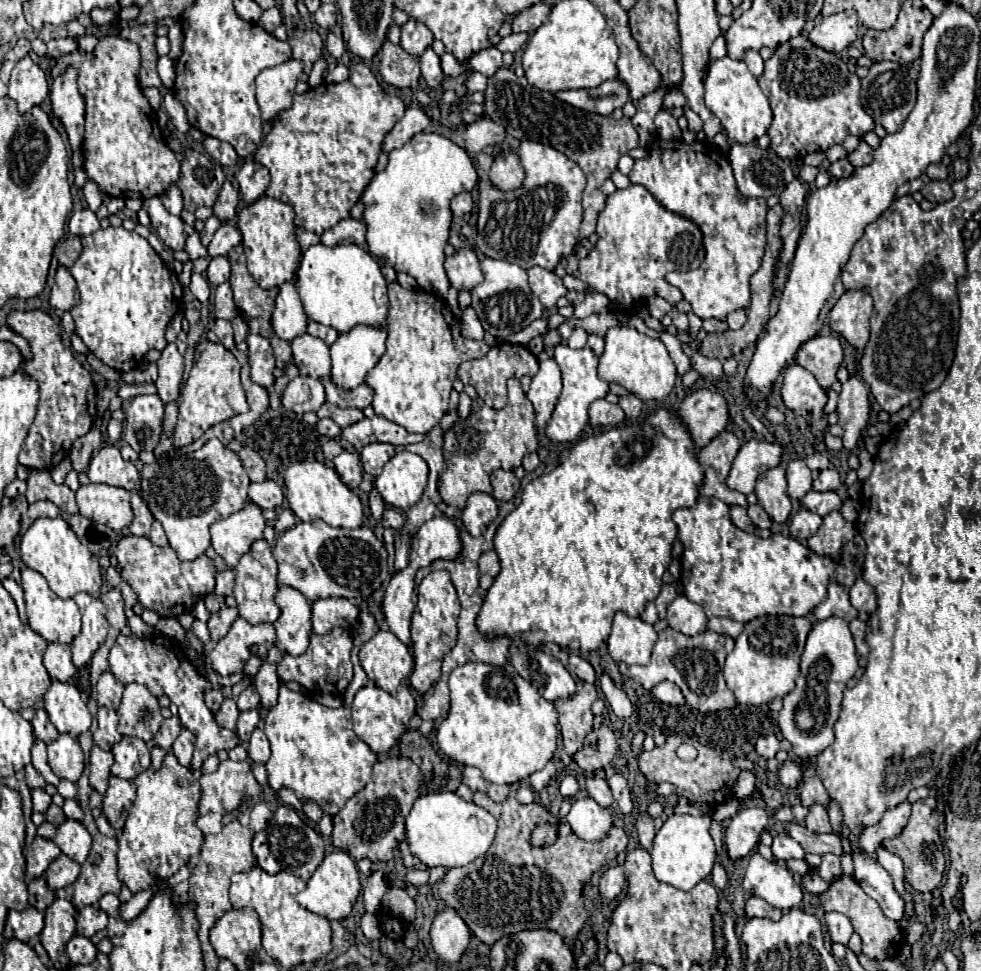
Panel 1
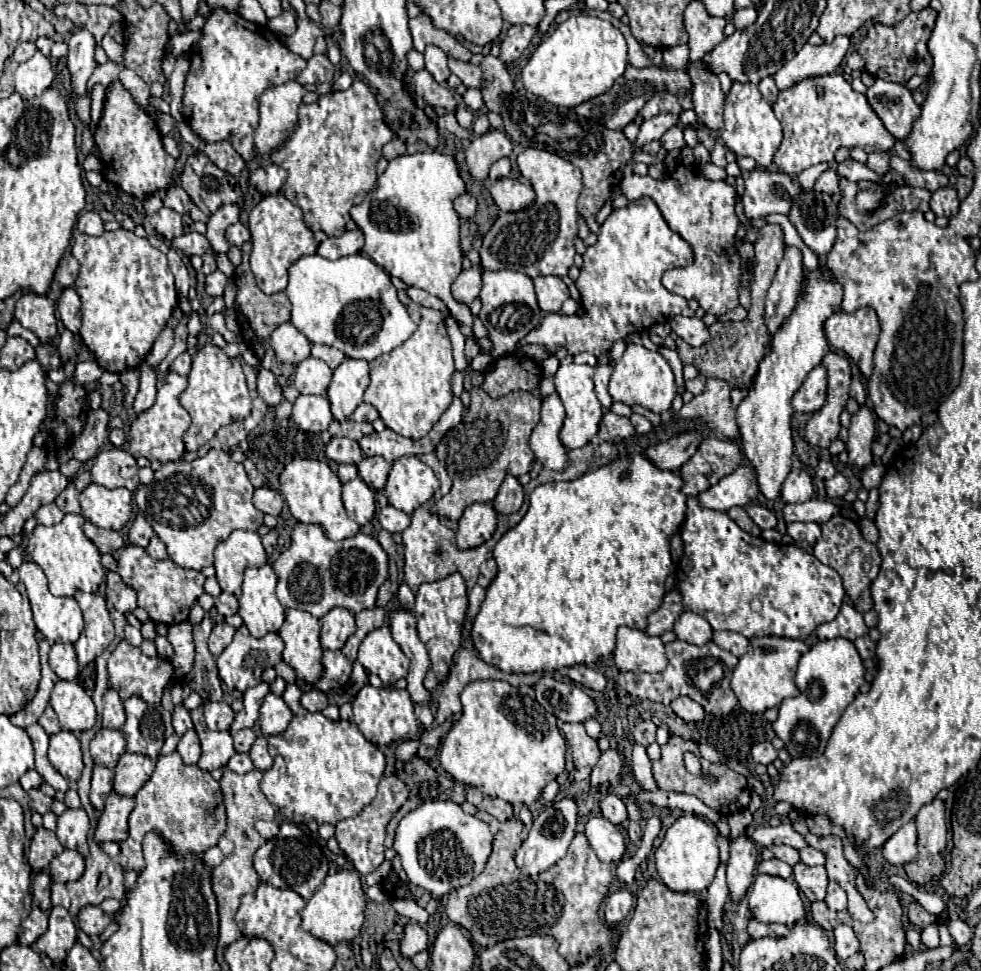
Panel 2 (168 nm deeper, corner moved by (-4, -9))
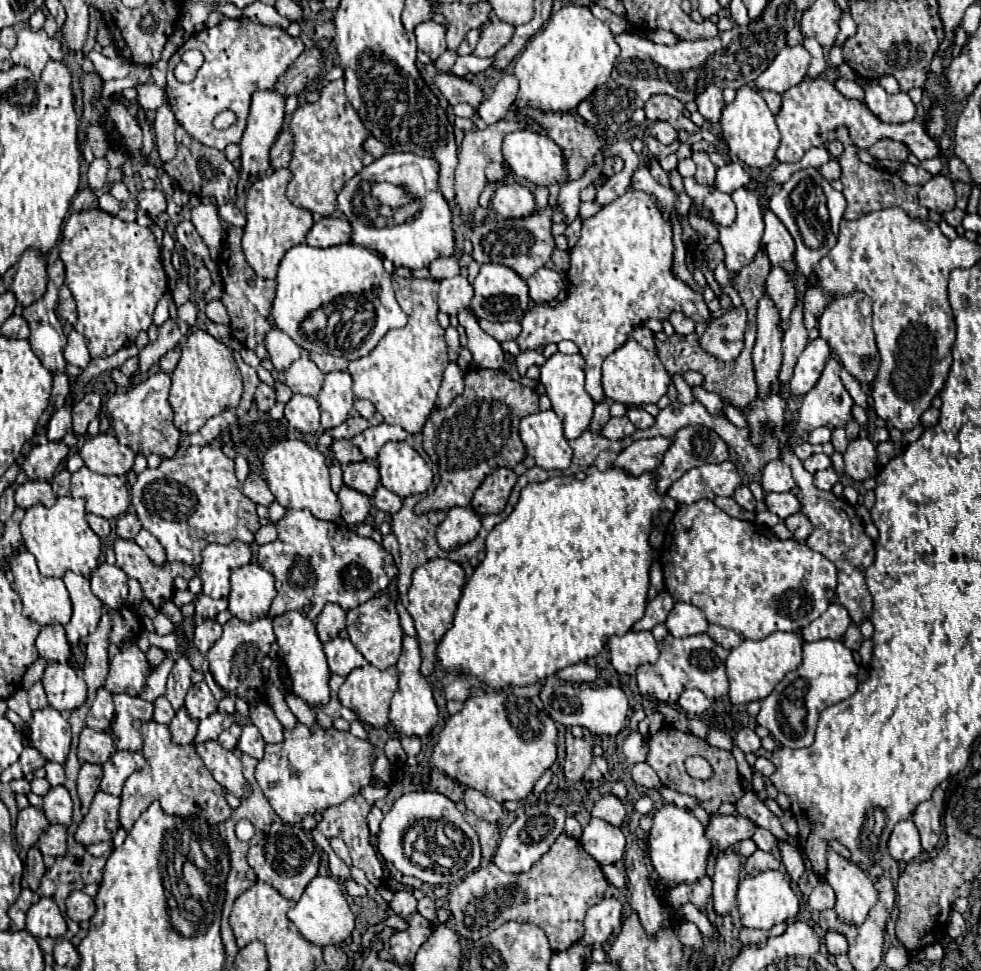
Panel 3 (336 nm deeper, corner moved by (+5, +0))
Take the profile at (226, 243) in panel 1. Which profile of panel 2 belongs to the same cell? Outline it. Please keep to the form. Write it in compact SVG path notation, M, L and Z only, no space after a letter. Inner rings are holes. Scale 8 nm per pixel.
M236 222L236 224L228 226L228 230L226 230L226 238L228 238L230 244L234 244L234 246L242 246L244 242L250 240L250 230L248 230L248 226L244 226L242 222Z

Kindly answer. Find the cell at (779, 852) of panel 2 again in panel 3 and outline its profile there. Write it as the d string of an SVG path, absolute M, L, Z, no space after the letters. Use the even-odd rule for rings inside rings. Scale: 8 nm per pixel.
M761 827L755 831L755 835L753 835L751 839L757 843L757 847L759 847L761 851L773 851L773 849L777 847L777 839L771 835L771 831L761 829Z

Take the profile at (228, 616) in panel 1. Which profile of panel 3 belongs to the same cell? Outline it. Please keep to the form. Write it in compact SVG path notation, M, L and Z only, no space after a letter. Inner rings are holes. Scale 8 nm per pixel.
M205 619L201 623L197 623L195 627L195 637L193 643L199 649L201 655L205 655L209 651L209 647L221 637L221 625L215 619Z

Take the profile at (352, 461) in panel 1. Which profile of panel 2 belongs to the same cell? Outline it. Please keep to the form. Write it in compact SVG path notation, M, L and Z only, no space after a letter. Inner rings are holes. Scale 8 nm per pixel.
M354 478L342 486L342 502L348 518L360 526L368 524L376 510L376 492L364 484L364 480Z

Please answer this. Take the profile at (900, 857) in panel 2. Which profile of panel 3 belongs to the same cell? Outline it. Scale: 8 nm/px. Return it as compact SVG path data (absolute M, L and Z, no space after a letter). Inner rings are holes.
M911 819L899 821L889 837L887 843L889 855L899 861L899 863L909 863L921 853L921 843L919 843L919 831Z

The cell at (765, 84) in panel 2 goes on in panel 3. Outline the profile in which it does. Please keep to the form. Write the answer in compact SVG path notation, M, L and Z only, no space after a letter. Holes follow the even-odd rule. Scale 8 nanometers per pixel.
M759 89L759 93L761 93L761 97L765 99L765 103L769 105L769 109L771 109L773 113L777 113L777 111L779 111L779 105L781 105L781 95L775 93L775 91L769 91L769 89Z

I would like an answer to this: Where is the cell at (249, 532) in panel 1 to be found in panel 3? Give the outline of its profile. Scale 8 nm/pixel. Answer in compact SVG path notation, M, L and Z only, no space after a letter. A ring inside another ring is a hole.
M231 541L227 545L211 543L203 549L203 563L199 577L203 581L203 593L221 599L229 595L229 573L235 567L251 561L251 545L243 541Z

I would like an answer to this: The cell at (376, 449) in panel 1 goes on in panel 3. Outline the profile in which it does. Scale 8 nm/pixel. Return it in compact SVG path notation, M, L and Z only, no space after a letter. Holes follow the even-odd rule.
M369 461L349 463L343 471L343 483L371 497L375 487L379 485L379 469L375 463L369 463Z

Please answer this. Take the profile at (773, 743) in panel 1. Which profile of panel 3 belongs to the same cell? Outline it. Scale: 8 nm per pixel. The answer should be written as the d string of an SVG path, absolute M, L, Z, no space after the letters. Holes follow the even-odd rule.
M741 729L735 737L735 743L745 755L755 753L757 749L761 749L761 739L757 737L757 733L753 729Z

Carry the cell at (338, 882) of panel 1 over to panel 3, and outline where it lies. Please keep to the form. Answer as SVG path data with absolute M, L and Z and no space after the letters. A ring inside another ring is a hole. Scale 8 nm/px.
M317 875L307 887L305 887L305 893L301 895L301 899L297 901L297 905L293 909L289 909L287 917L295 923L295 927L301 931L301 935L319 945L319 947L325 947L325 945L339 945L343 943L353 927L355 927L355 917L353 917L353 911L347 903L347 897L345 897L345 891L341 887L341 883L331 877L331 875Z

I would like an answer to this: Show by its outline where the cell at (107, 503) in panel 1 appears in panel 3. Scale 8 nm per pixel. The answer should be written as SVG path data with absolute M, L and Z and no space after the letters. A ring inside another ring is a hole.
M81 467L71 475L71 495L85 499L87 513L115 519L129 507L129 489L119 477L107 477Z

